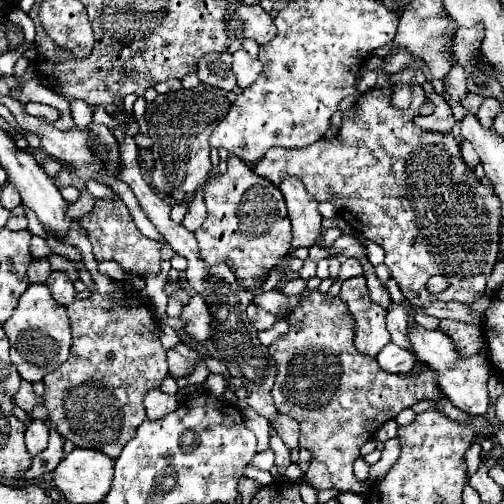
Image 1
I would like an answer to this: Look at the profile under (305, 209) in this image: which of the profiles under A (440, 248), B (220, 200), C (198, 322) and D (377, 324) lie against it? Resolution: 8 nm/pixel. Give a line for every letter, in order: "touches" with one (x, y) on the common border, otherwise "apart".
A: touches (302, 183)
B: touches (288, 216)
C: apart
D: apart

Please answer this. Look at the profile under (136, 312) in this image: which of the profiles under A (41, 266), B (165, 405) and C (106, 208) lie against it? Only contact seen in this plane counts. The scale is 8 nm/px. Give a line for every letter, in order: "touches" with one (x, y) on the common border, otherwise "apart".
A: apart
B: touches (143, 400)
C: touches (91, 249)

